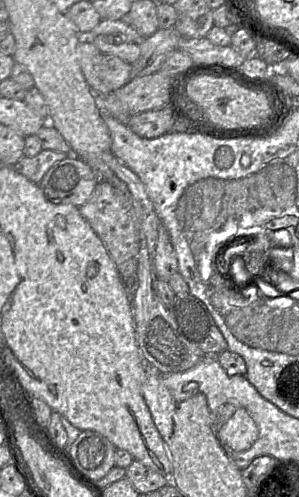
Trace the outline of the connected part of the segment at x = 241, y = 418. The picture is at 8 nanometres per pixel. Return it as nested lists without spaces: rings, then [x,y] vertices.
[[[237,407],[235,413],[220,428],[220,445],[228,445],[235,452],[251,448],[259,431],[245,408]]]

